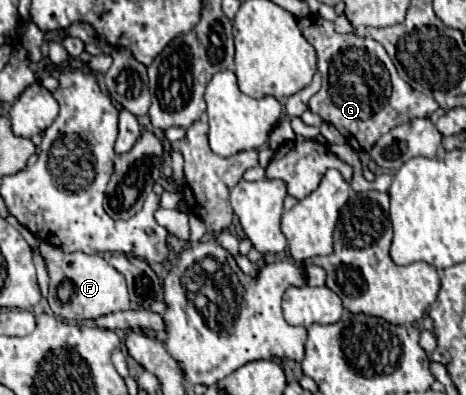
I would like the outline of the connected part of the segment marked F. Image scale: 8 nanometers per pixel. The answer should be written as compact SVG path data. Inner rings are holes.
M39 242L39 252L49 268L49 296L47 302L51 310L65 320L95 320L109 312L129 310L129 296L123 276L111 268L101 256L89 256L83 252L65 254L49 242Z

